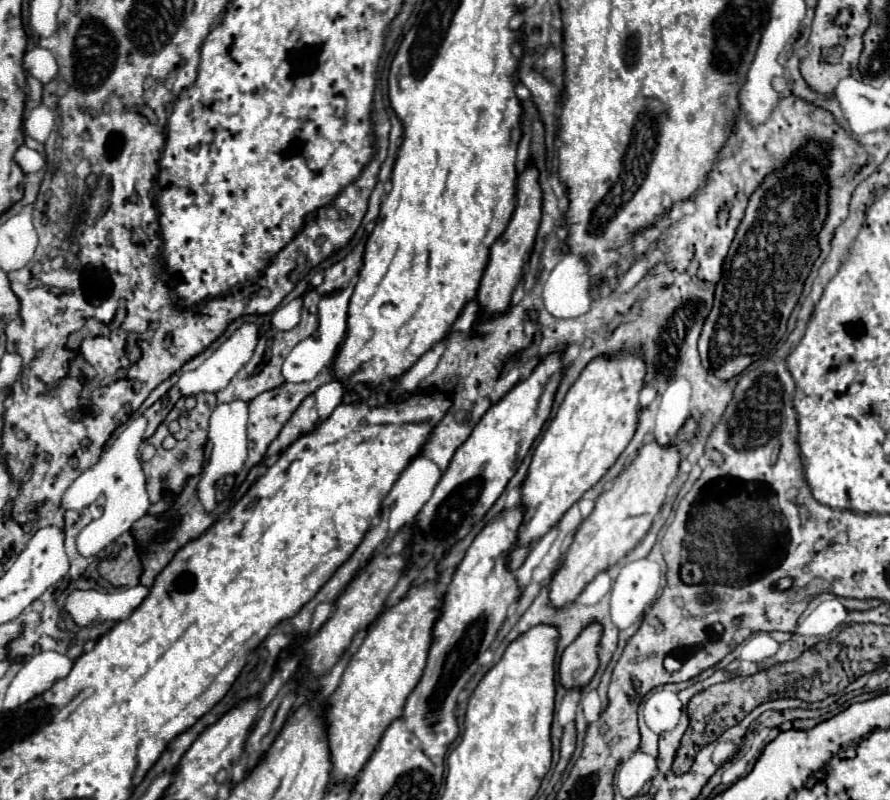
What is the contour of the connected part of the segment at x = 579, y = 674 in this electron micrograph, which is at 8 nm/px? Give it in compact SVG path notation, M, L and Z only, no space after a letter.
M591 623L581 635L561 653L559 681L565 689L583 689L599 667L597 645L601 637L601 625Z

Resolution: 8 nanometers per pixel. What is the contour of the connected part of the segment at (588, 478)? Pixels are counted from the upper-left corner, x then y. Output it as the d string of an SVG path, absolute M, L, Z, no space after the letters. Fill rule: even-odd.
M625 353L623 357L615 355L615 359L599 357L583 369L575 385L569 389L555 419L549 423L533 453L521 487L521 507L525 511L523 523L517 531L517 543L507 557L507 567L511 571L517 571L523 565L531 545L549 533L565 511L575 505L585 491L601 481L623 453L637 429L637 405L643 377L645 361L635 353Z

